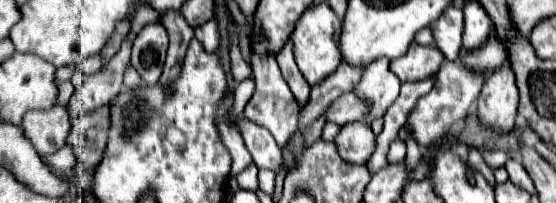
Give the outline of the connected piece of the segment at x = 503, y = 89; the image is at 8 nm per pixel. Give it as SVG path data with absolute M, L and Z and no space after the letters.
M504 63L484 81L478 97L478 117L482 125L496 133L508 133L518 115L518 87L510 63Z

